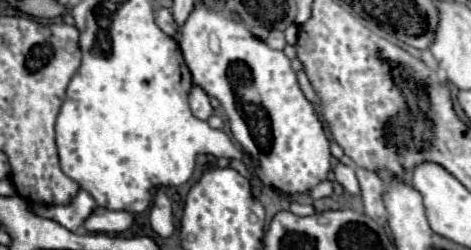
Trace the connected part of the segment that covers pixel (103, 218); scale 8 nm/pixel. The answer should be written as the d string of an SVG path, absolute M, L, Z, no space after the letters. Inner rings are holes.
M96 208L94 214L86 220L84 228L88 232L104 232L104 234L120 234L126 232L134 224L134 216L128 212L112 212L106 208Z

